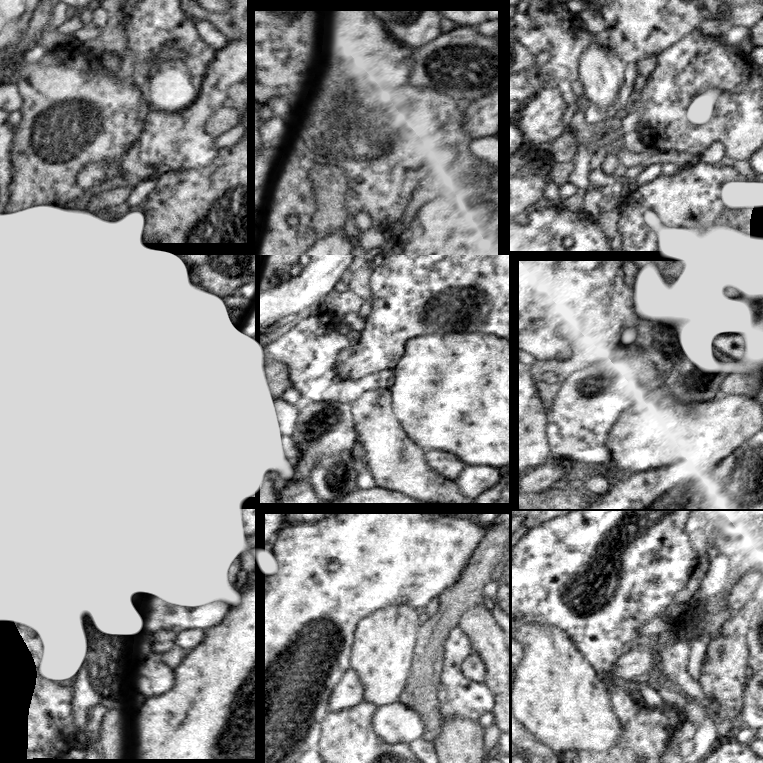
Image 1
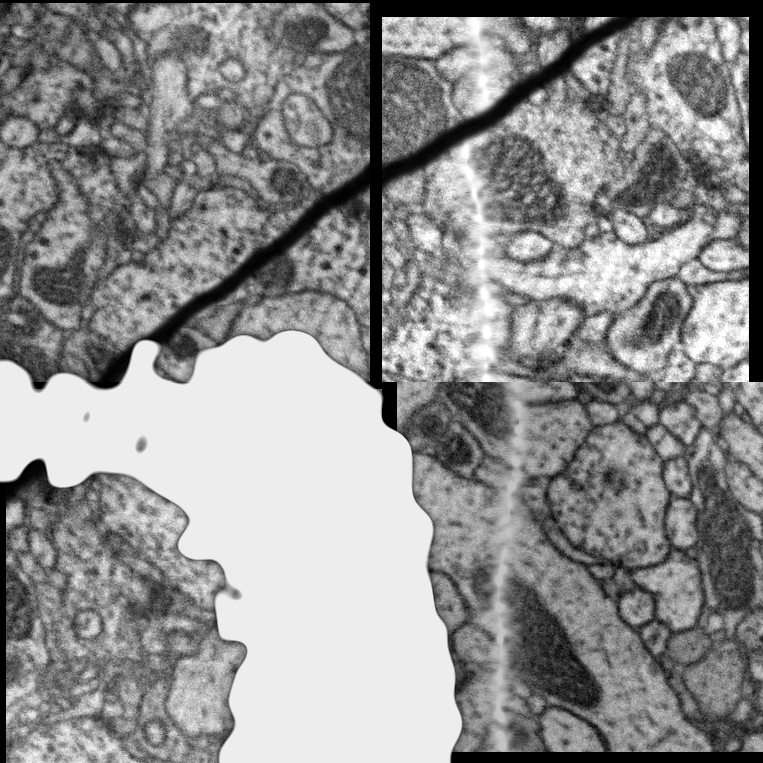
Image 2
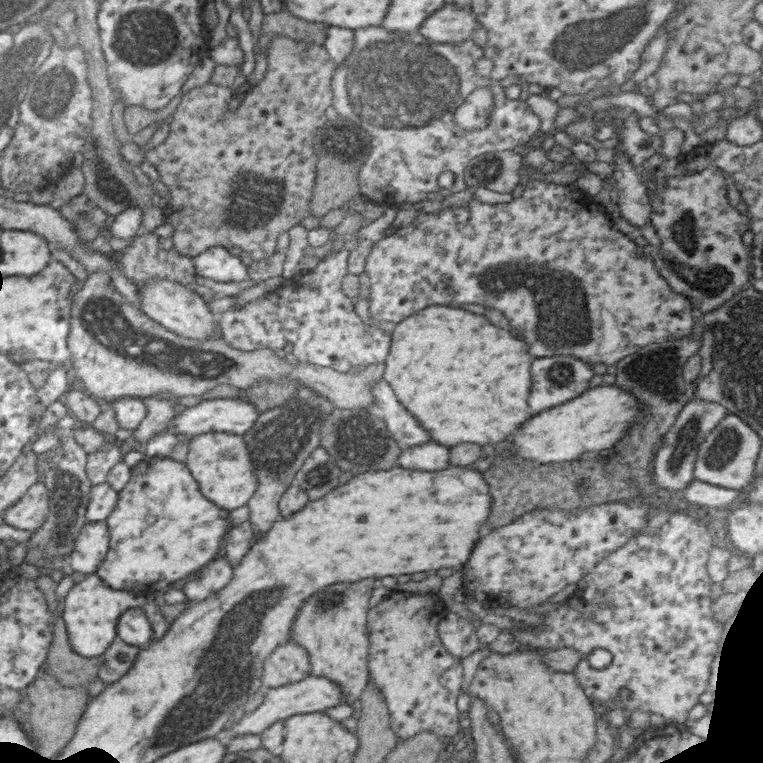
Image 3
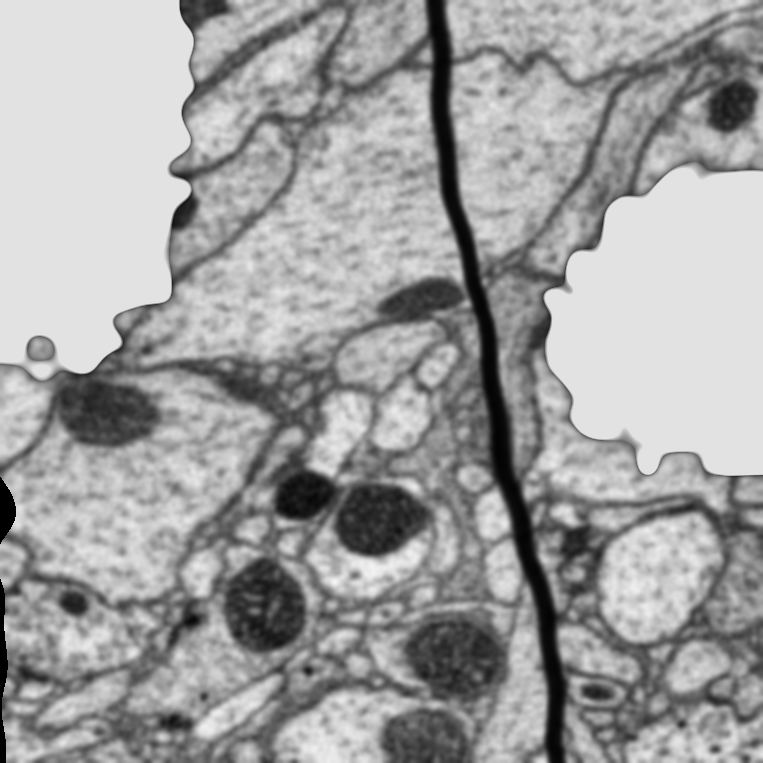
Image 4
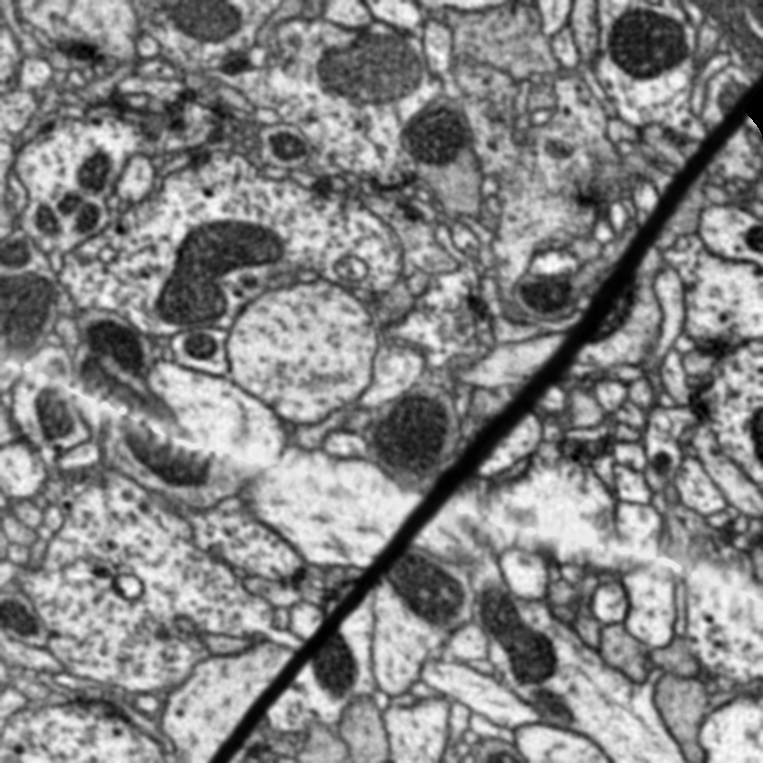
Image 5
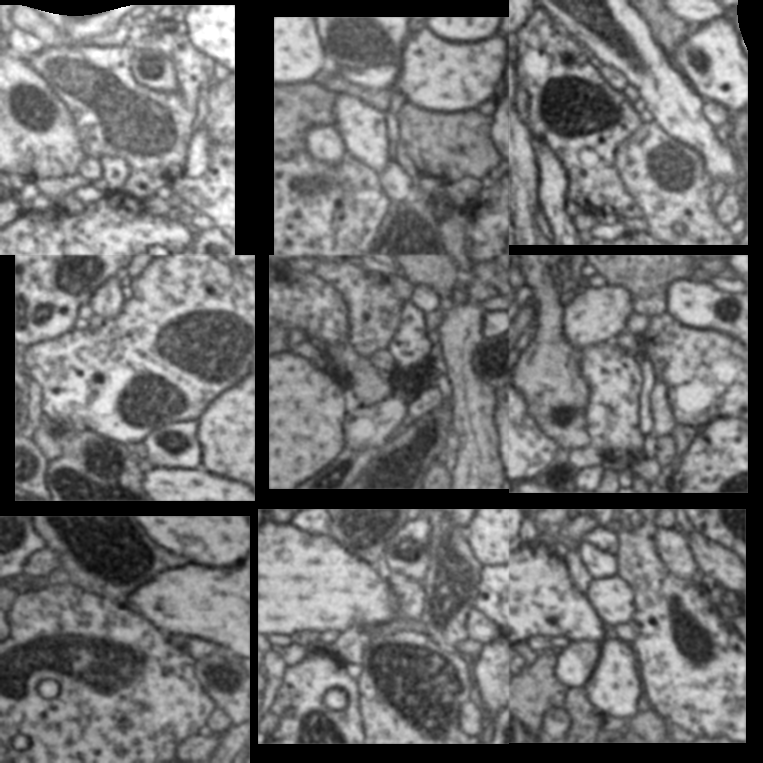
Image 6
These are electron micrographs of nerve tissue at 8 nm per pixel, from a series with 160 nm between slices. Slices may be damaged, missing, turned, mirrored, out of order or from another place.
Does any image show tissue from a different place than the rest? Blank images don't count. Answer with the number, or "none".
4

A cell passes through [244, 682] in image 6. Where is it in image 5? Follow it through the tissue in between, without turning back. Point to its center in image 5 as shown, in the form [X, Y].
[307, 621]

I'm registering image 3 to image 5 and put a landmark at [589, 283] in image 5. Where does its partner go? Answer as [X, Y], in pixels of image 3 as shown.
[191, 278]

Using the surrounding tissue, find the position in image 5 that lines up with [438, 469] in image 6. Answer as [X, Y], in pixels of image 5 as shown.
[475, 411]

